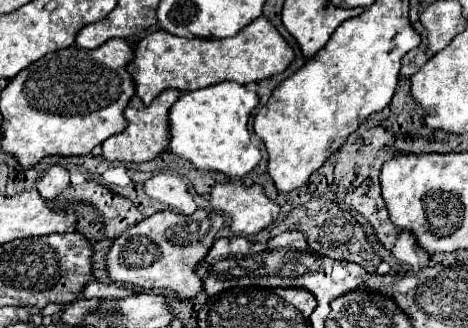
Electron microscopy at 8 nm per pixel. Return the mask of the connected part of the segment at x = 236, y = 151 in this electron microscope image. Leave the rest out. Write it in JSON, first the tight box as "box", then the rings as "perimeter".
{"box":[169,80,261,178],"perimeter":[[[231,80],[181,94],[169,110],[169,152],[187,158],[199,170],[219,170],[231,178],[245,178],[261,160],[261,152],[253,146],[247,128],[257,104],[255,92]]]}

